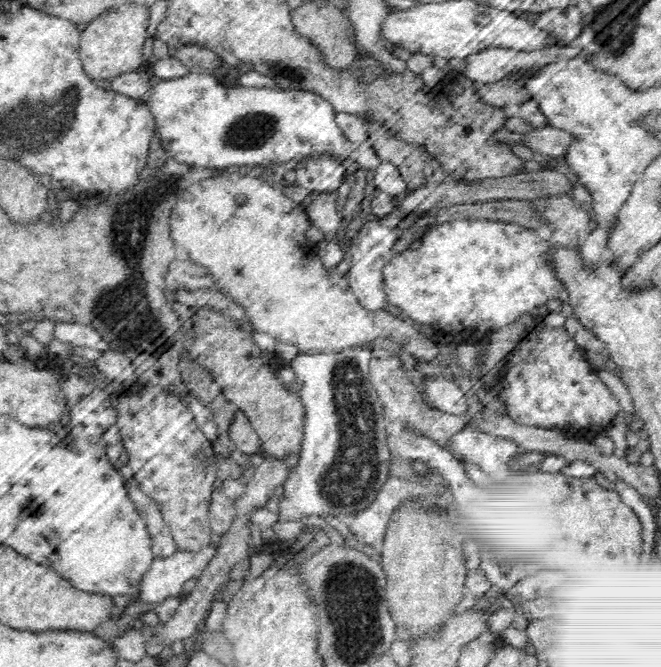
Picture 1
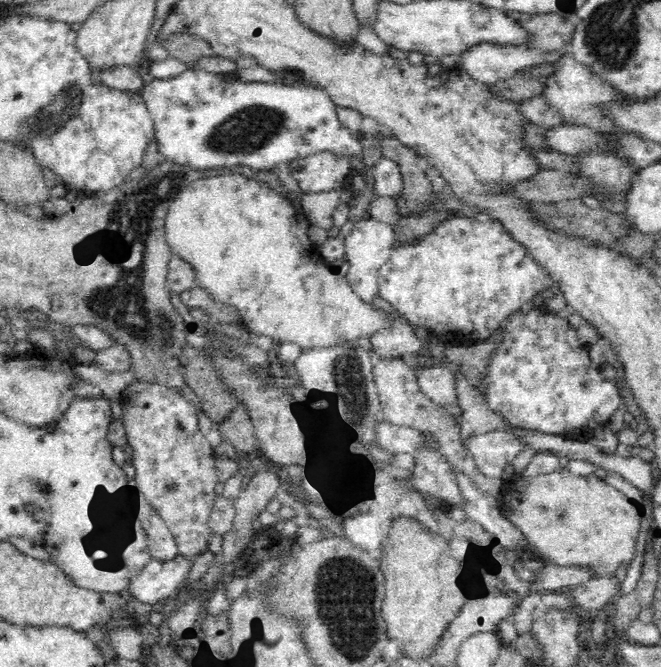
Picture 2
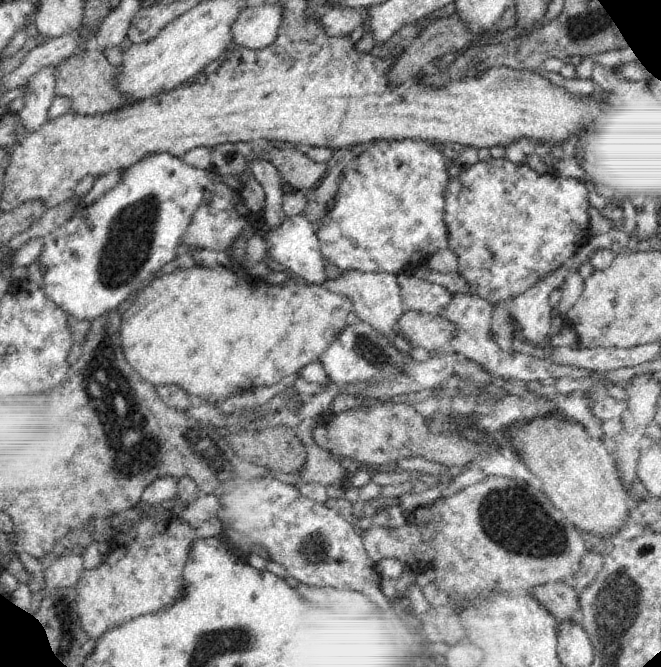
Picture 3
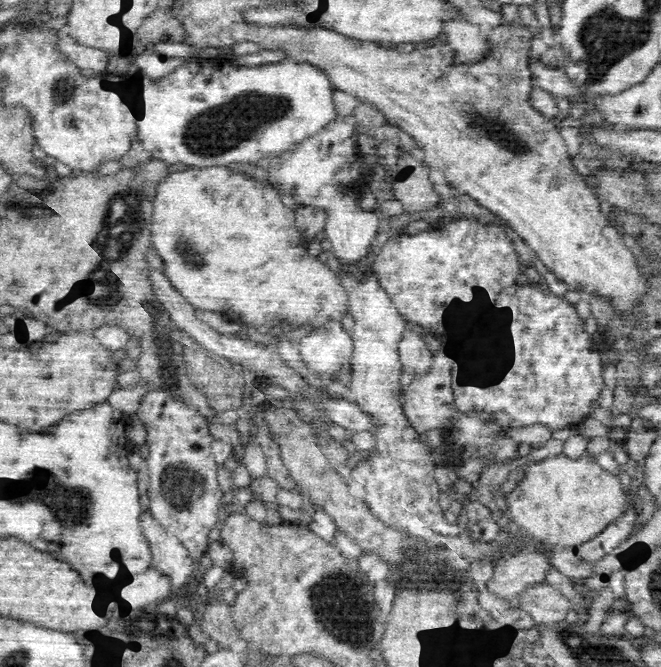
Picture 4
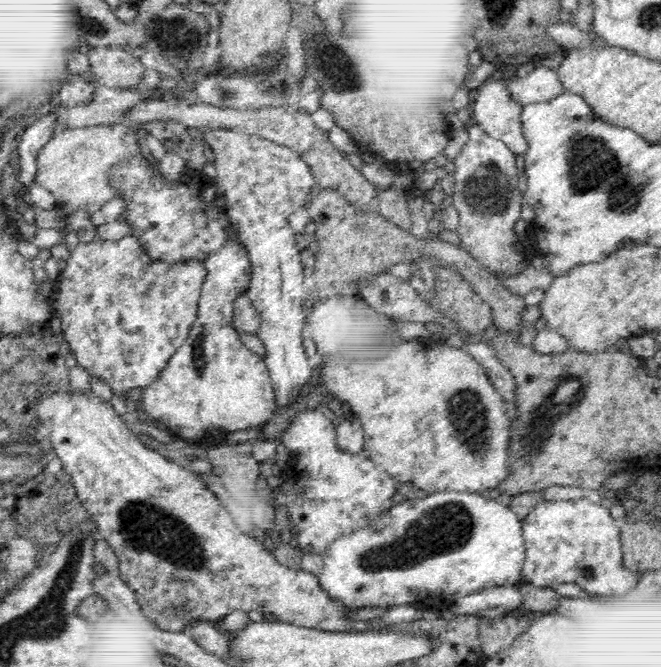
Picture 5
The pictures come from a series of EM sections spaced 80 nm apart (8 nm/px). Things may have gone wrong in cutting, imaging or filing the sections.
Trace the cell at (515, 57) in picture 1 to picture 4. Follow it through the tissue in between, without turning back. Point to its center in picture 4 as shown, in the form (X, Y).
(459, 33)

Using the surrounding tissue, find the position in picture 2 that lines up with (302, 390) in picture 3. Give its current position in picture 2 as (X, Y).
(272, 356)

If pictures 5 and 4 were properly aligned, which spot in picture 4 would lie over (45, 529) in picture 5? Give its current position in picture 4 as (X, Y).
(609, 131)

